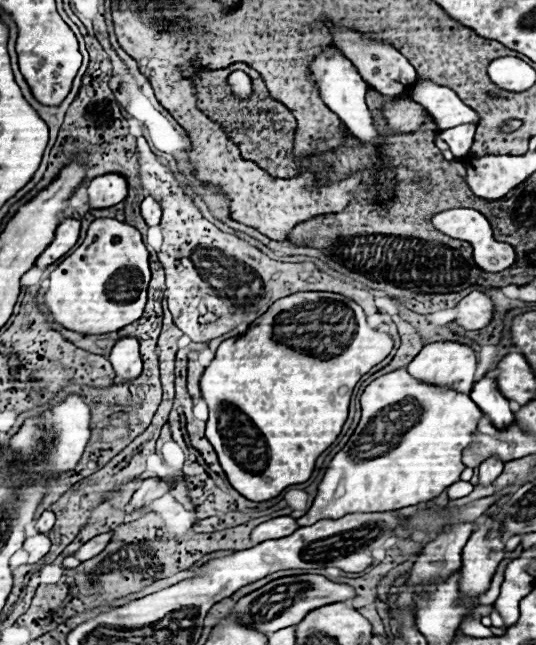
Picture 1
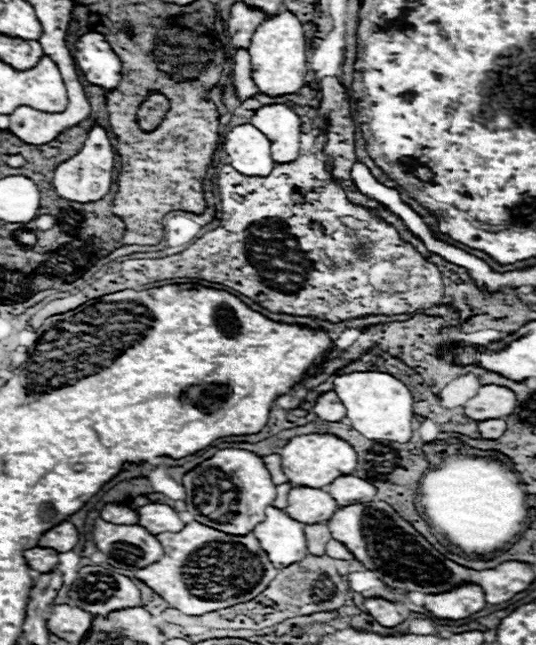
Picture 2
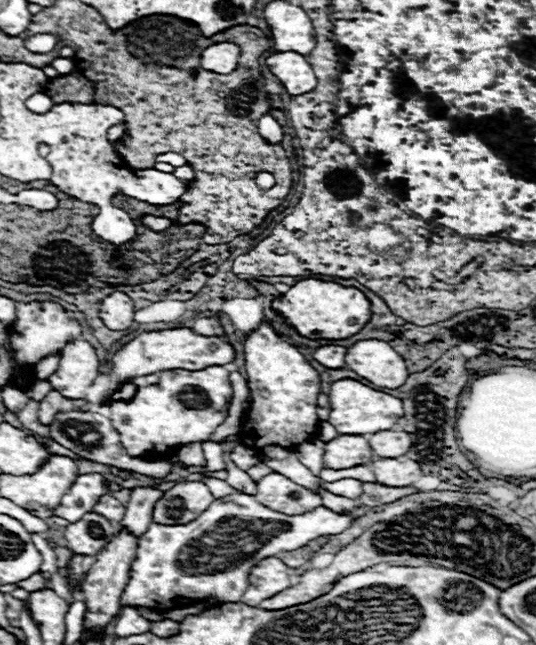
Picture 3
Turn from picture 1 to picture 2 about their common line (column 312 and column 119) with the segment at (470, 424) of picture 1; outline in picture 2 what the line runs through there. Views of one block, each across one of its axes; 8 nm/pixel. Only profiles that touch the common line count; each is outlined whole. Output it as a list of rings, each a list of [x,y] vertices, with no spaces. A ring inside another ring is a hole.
[[[112,502],[100,510],[100,518],[104,518],[106,522],[136,524],[138,522],[138,508],[128,508],[128,502],[122,502],[122,504]]]

